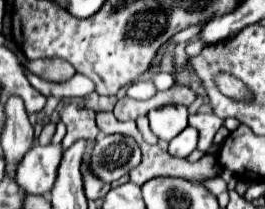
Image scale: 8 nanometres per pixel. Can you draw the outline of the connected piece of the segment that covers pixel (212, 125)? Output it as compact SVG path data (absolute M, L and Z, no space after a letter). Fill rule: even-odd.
M195 113L195 115L189 115L189 125L199 131L199 145L197 145L197 149L207 153L209 147L213 145L213 135L223 125L223 119L213 115L213 113Z

